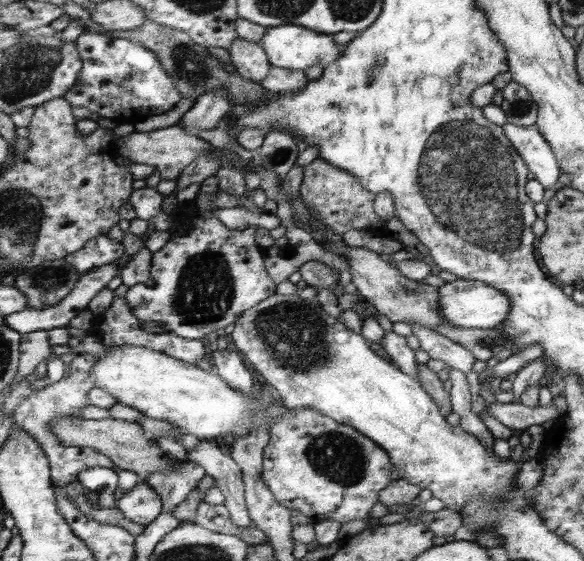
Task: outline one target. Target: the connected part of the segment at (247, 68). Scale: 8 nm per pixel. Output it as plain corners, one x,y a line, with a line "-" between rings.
238,38
231,44
228,51
231,62
236,68
236,74
242,79
260,83
268,77
272,65
262,45
252,40

